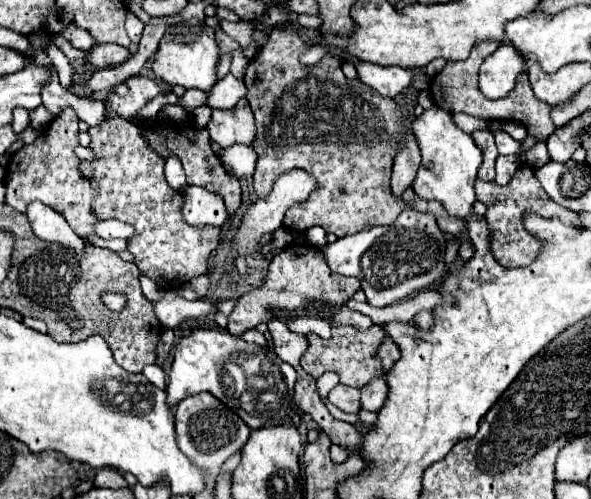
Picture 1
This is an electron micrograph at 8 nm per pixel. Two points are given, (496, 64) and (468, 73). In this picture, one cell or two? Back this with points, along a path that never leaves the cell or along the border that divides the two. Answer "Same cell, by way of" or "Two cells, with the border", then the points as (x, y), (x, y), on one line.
Two cells, with the border (501, 43), (501, 46), (484, 60), (479, 69), (479, 89), (486, 97)

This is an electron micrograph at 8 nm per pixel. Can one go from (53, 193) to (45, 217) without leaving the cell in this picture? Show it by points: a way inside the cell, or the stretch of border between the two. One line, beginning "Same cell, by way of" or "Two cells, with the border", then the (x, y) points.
Two cells, with the border (26, 213), (26, 208), (30, 202), (43, 202), (46, 206), (56, 210), (58, 214), (61, 214), (72, 227), (72, 230), (86, 240)

